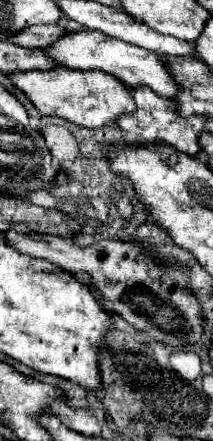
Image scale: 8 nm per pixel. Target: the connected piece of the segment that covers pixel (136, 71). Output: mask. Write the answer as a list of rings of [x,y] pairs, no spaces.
[[[90,29],[70,33],[70,35],[58,39],[54,45],[50,45],[48,53],[60,65],[66,65],[68,69],[80,69],[80,71],[98,69],[98,71],[118,77],[124,85],[130,85],[130,87],[146,85],[160,97],[176,99],[176,95],[180,93],[180,85],[176,85],[176,77],[172,77],[172,71],[168,69],[168,65],[164,65],[164,61],[156,53],[136,47],[132,43],[124,43],[120,39],[112,39],[104,33],[96,33]]]

